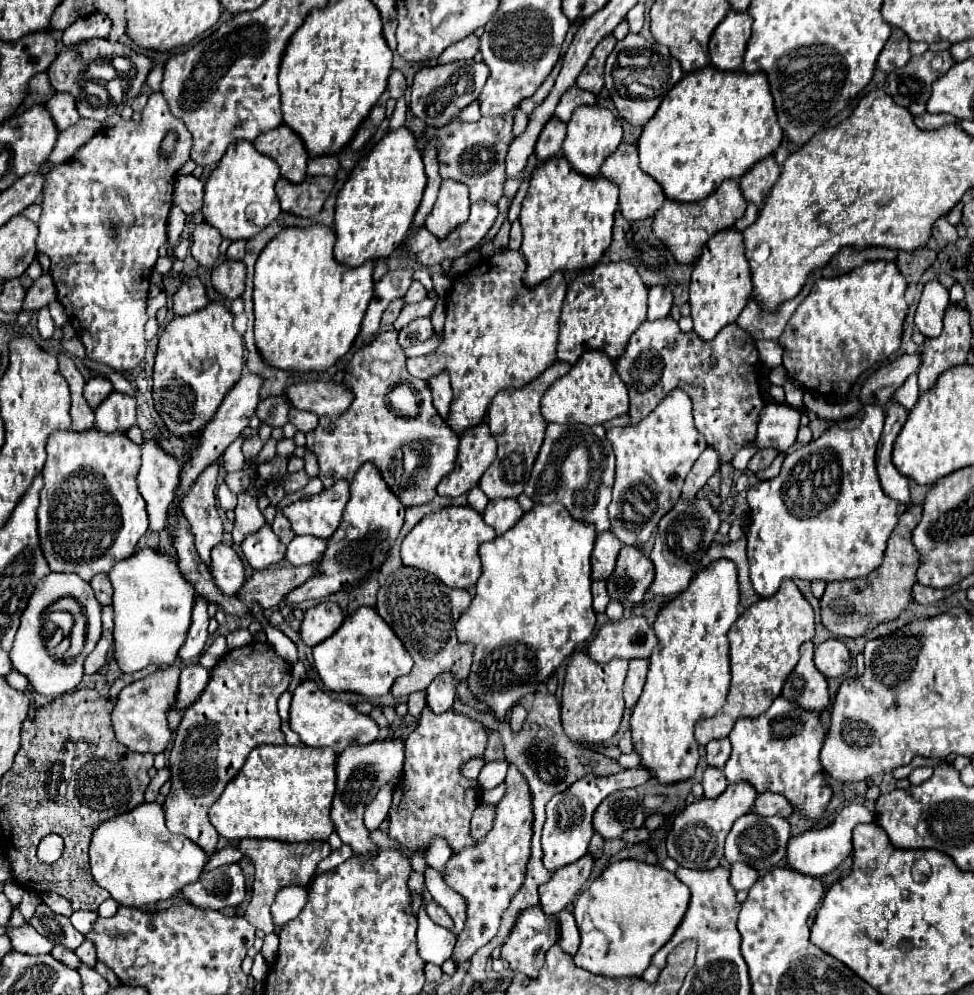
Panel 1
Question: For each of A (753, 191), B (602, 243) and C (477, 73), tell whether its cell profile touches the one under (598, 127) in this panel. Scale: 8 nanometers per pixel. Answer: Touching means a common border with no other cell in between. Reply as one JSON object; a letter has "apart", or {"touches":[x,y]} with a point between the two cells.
{"A":"apart","B":{"touches":[576,169]},"C":"apart"}

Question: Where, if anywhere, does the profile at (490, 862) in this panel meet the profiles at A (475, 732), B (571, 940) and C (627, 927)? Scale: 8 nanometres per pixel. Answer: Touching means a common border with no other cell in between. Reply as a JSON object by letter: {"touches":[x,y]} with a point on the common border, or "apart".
{"A":{"touches":[467,849]},"B":"apart","C":"apart"}

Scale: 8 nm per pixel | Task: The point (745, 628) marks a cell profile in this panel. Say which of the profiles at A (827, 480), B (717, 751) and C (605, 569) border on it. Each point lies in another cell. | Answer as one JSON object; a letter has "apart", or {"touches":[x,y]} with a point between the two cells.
{"A":{"touches":[778,588]},"B":{"touches":[716,738]},"C":"apart"}

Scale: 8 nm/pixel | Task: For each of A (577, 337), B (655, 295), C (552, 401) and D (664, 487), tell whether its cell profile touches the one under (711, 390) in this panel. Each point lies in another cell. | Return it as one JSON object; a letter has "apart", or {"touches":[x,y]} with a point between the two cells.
{"A":{"touches":[629,339]},"B":{"touches":[657,319]},"C":{"touches":[624,383]},"D":{"touches":[692,411]}}

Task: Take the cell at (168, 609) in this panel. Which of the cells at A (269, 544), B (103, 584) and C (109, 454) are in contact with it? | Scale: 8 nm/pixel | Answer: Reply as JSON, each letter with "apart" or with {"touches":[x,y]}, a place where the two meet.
{"A":"apart","B":{"touches":[112,588]},"C":{"touches":[120,560]}}

